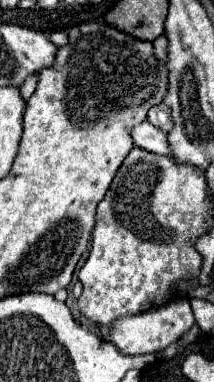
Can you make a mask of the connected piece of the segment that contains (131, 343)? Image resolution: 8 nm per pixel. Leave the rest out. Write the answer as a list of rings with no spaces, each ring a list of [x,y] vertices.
[[[177,298],[177,300],[165,302],[163,306],[149,308],[141,314],[117,318],[117,322],[113,322],[113,326],[109,330],[109,338],[117,346],[117,350],[121,350],[121,354],[141,356],[141,354],[151,354],[151,352],[165,350],[171,342],[179,340],[193,324],[195,324],[195,318],[193,318],[189,300],[187,298]]]

